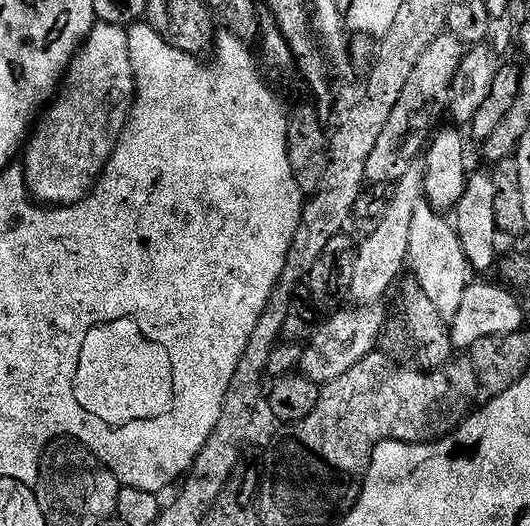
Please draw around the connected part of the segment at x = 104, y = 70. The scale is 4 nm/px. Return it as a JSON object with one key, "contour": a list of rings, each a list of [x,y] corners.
{"contour":[[[93,25],[69,63],[59,90],[48,104],[51,105],[35,125],[22,154],[24,182],[33,201],[44,206],[79,202],[112,153],[114,144],[111,139],[106,140],[106,118],[100,110],[109,104],[116,88],[118,66],[126,46],[124,32],[118,26]]]}

